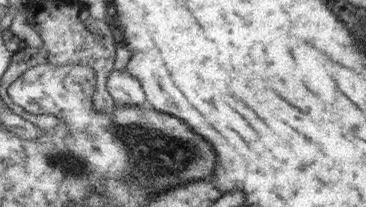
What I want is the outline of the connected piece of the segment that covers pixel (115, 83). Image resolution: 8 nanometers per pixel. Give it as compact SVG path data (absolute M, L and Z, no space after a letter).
M114 70L108 75L108 90L114 97L117 106L140 105L147 101L147 94L141 82L130 74L130 71Z

